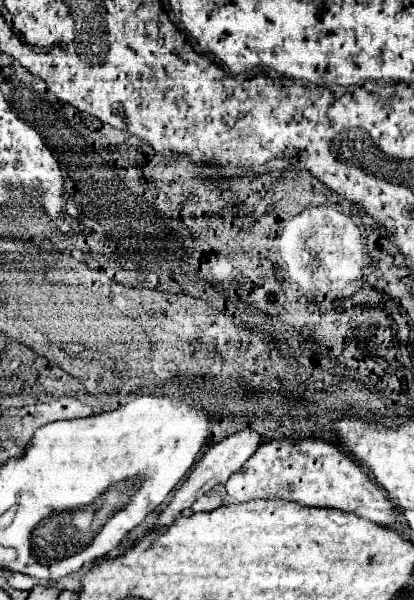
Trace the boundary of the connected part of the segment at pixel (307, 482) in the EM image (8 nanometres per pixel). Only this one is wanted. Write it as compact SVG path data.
M283 438L275 442L265 442L241 466L241 470L225 482L225 490L229 500L235 504L249 502L255 498L279 498L303 506L353 512L381 526L389 526L397 518L393 504L385 498L383 490L377 488L377 484L359 464L355 464L349 456L339 452L333 444L315 438Z

